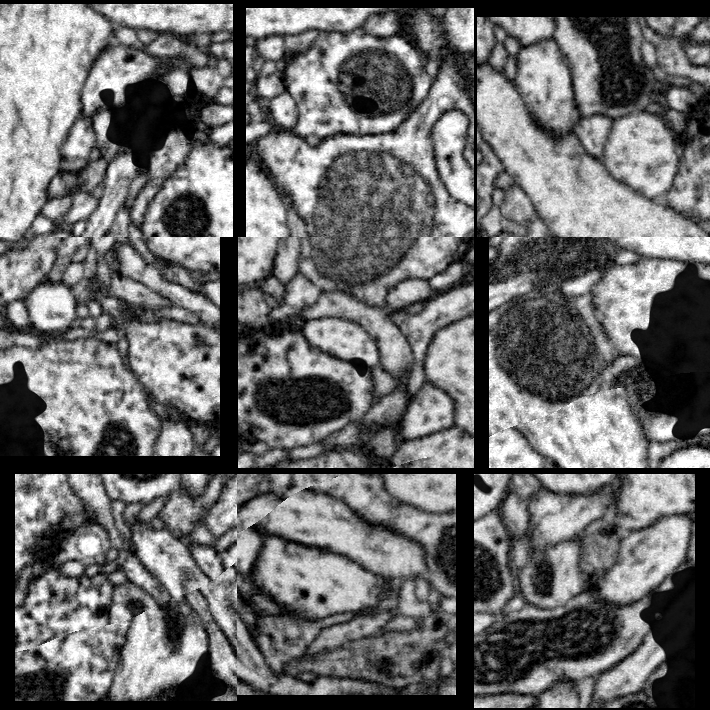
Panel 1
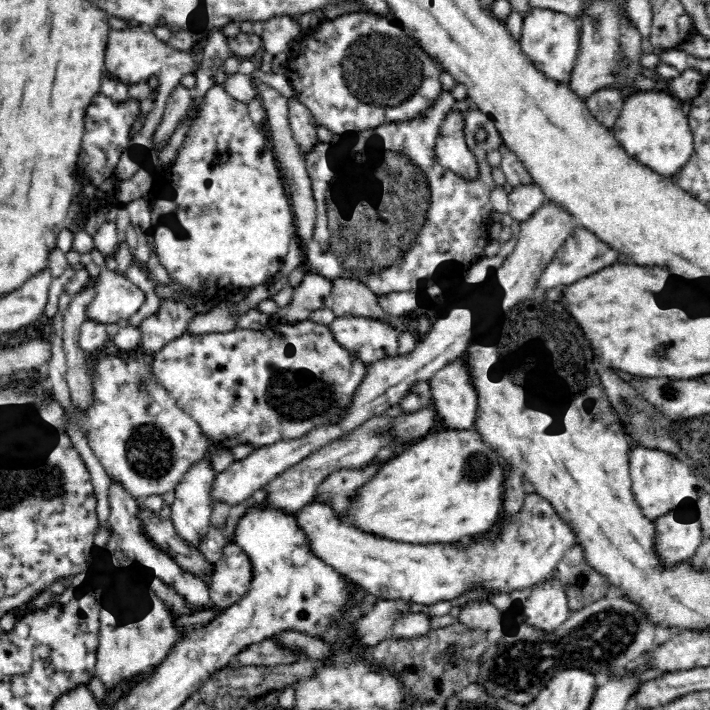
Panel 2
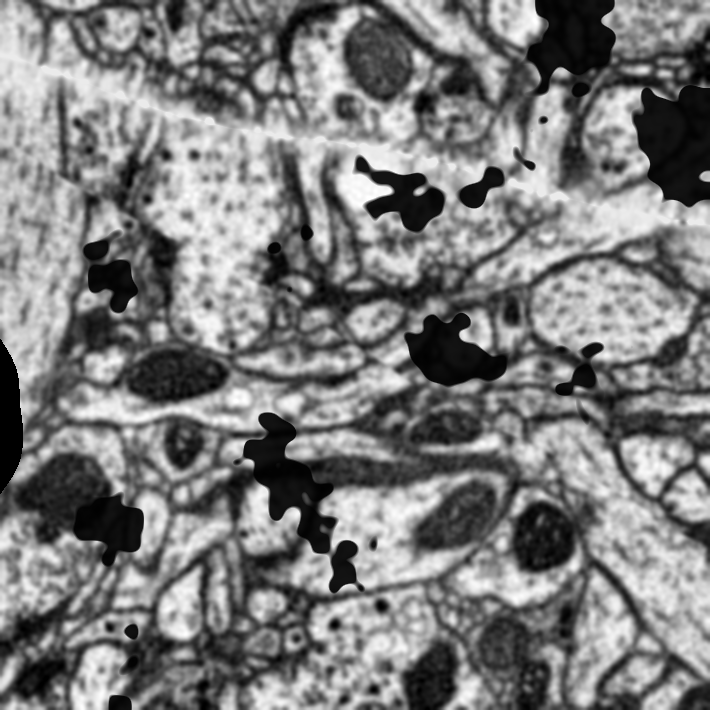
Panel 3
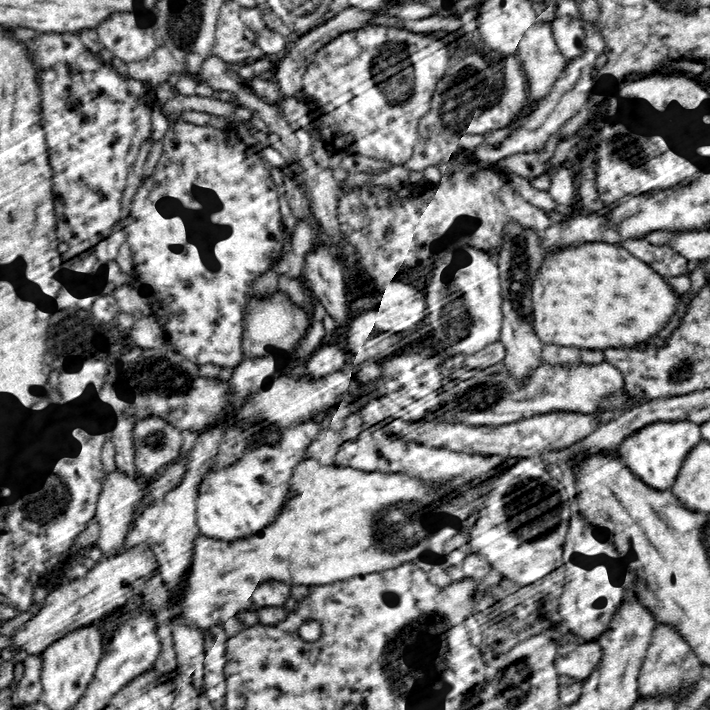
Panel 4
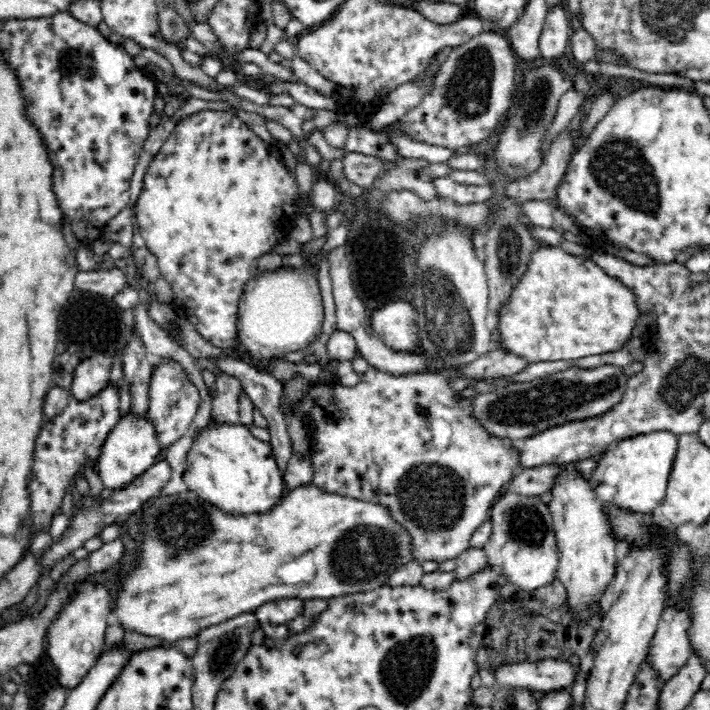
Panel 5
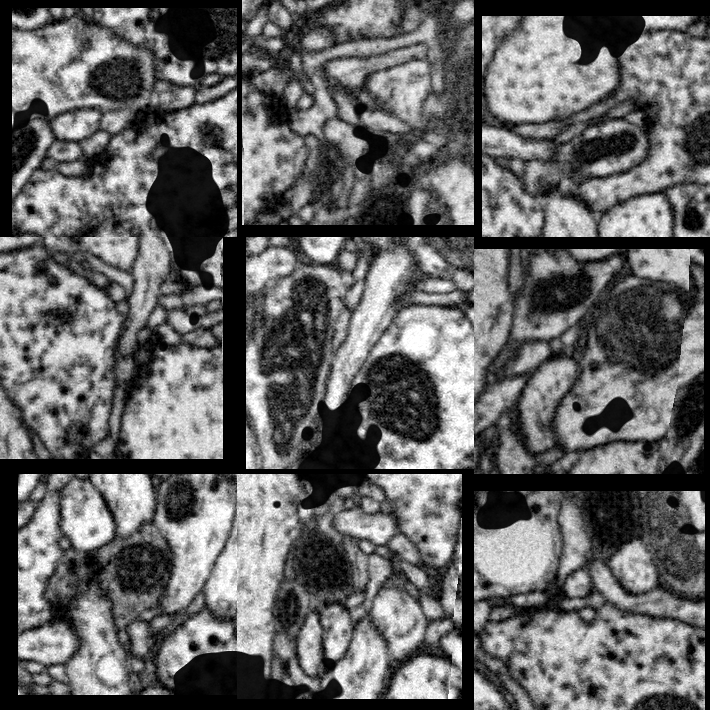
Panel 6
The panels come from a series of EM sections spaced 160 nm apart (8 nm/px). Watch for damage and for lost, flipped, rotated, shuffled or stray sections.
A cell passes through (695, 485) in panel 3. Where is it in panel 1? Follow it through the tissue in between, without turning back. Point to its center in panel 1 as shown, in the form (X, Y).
(647, 557)

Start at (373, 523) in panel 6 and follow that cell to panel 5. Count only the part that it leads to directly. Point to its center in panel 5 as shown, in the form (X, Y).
(108, 283)

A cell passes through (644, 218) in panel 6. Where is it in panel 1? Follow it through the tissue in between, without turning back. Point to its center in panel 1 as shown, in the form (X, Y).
(663, 483)

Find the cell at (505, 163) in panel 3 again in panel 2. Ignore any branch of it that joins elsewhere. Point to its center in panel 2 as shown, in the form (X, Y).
(527, 199)

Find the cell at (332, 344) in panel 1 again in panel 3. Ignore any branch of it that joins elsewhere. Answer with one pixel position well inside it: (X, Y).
(370, 322)

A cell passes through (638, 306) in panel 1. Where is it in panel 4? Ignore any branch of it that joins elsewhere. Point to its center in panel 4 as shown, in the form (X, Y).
(593, 295)

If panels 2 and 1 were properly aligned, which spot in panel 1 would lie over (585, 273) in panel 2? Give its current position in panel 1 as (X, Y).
(587, 272)

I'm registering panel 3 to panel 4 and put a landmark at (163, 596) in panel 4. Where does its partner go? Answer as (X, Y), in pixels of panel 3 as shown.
(191, 590)

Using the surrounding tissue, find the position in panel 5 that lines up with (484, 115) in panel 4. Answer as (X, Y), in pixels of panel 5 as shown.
(476, 130)

